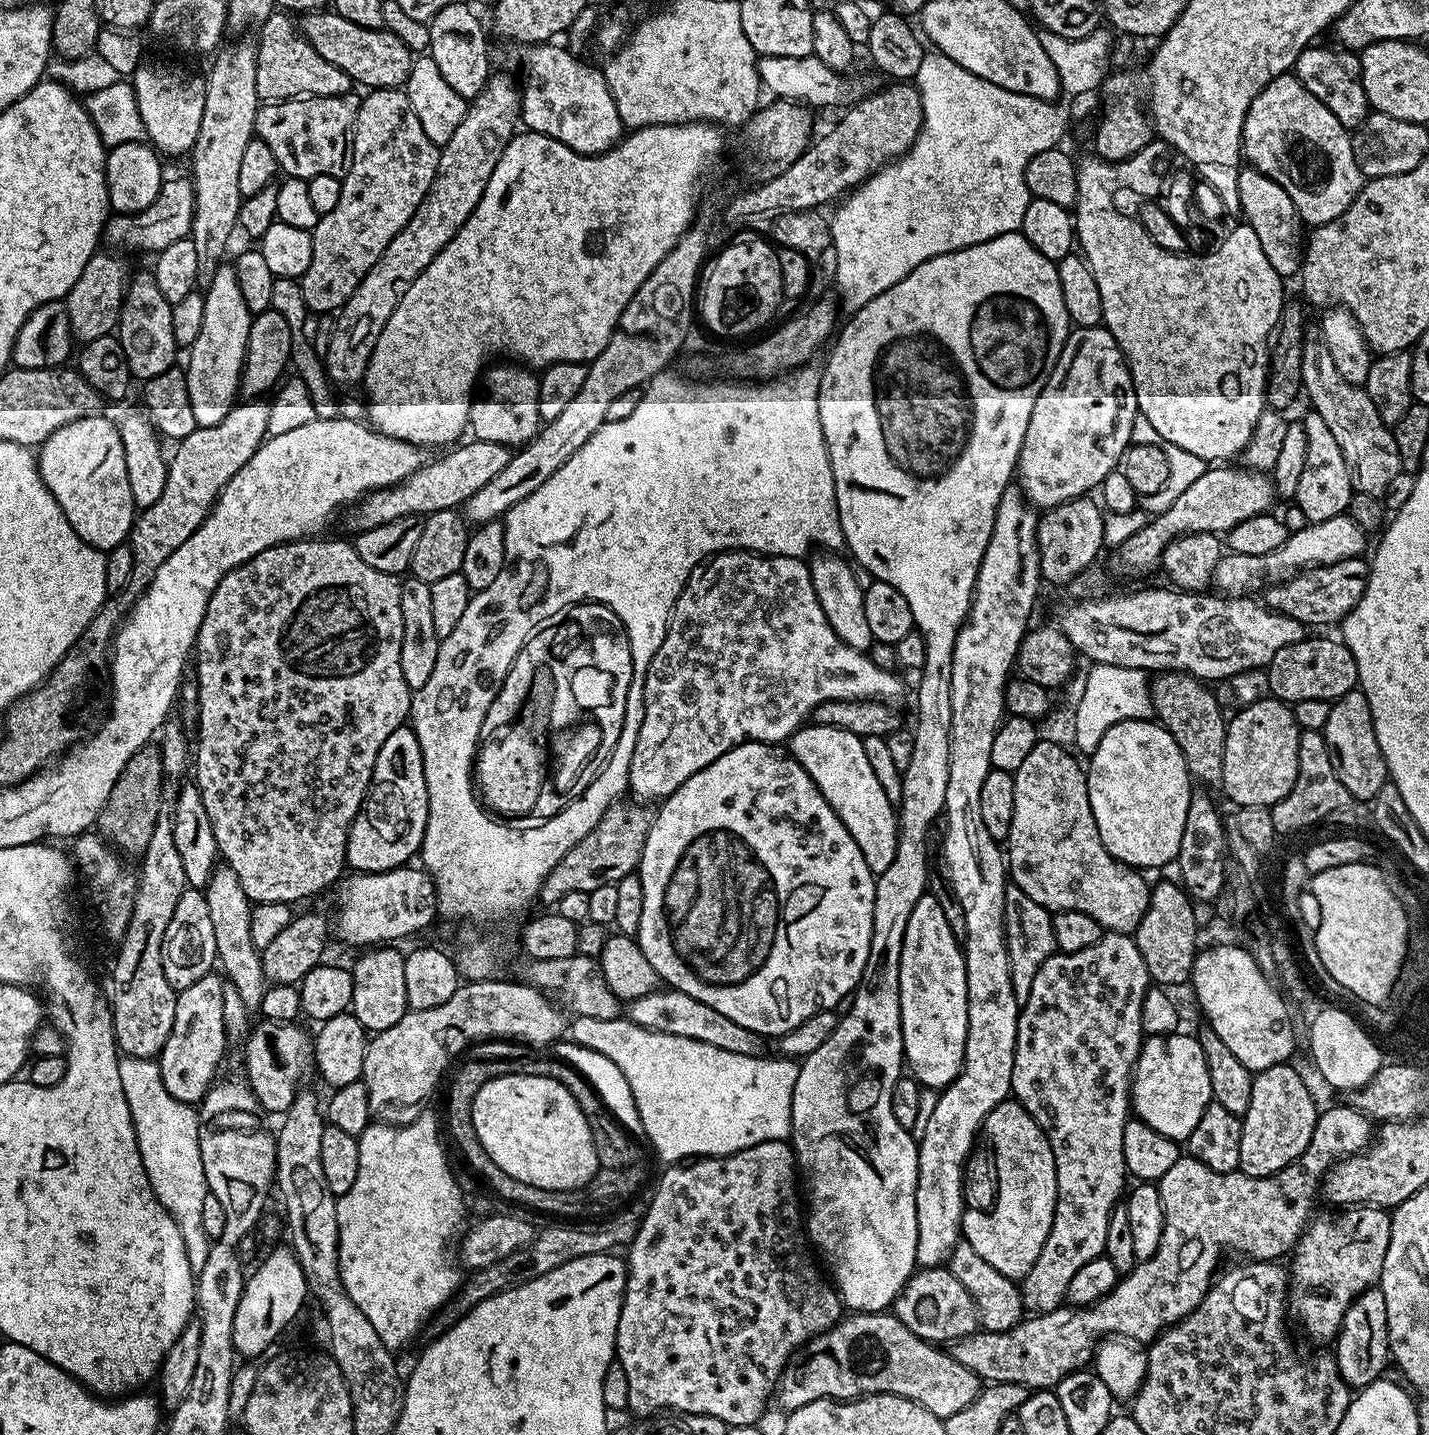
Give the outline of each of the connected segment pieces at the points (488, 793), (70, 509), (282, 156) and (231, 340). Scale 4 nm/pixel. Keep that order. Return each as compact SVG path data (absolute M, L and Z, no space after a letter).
M548 670L539 671L530 686L529 696L520 716L508 727L493 731L493 736L489 740L487 737L479 745L474 757L474 784L478 789L479 799L493 813L501 812L504 815L501 817L504 818L527 817L545 791L544 767L547 764L549 767L550 764L548 728L550 729L555 701L556 682L553 673Z
M104 414L87 416L86 418L78 418L78 422L70 422L66 426L62 426L62 430L54 430L54 434L50 434L50 438L46 438L46 442L40 445L38 449L38 463L40 466L40 477L42 482L50 490L50 494L54 494L56 499L56 507L62 510L62 514L70 522L70 526L74 526L74 530L78 534L78 538L85 540L90 546L99 548L101 552L107 554L114 546L125 543L129 539L133 523L138 515L138 509L134 498L130 494L130 478L126 478L126 454L122 450L122 438L120 437L119 427L115 423L104 417Z
M355 91L344 96L310 96L264 102L256 110L255 135L274 150L277 169L285 177L315 181L315 176L343 178L352 165L352 129L361 97Z
M221 263L204 292L202 330L198 330L198 338L186 352L190 407L201 428L222 422L222 418L226 418L228 411L237 403L253 317L242 299L242 290L238 290L238 278L232 264Z

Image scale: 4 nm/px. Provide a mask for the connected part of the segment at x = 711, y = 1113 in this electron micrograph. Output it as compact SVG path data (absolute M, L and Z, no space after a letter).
M579 1017L575 1021L576 1029L570 1032L571 1039L582 1047L597 1051L614 1062L622 1072L626 1082L630 1084L630 1091L636 1099L638 1114L641 1115L642 1126L645 1127L647 1143L664 1159L664 1162L684 1162L689 1158L702 1156L729 1156L732 1152L741 1152L750 1146L758 1146L767 1140L787 1141L792 1134L792 1099L794 1098L794 1082L798 1082L800 1073L799 1063L792 1058L775 1058L764 1060L760 1056L747 1056L746 1054L730 1054L730 1050L718 1050L714 1046L706 1046L706 1042L698 1042L694 1038L682 1038L678 1034L664 1034L658 1030L650 1030L632 1023L627 1018L619 1020L595 1020L594 1018Z

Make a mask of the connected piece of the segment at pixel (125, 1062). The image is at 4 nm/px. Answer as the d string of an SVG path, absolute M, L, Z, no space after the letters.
M121 1055L118 1075L122 1078L122 1090L126 1093L126 1106L130 1106L130 1118L134 1122L134 1134L146 1178L150 1178L150 1186L158 1202L162 1202L174 1222L178 1222L192 1271L199 1274L206 1266L213 1241L208 1239L202 1226L202 1206L210 1193L206 1170L202 1170L202 1150L198 1146L200 1118L197 1109L174 1098L174 1094L166 1090L162 1070L155 1059Z

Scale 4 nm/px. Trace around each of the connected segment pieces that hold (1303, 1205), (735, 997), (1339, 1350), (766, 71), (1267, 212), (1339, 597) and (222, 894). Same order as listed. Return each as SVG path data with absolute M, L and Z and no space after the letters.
M1340 1102L1325 1112L1323 1109L1317 1115L1314 1134L1310 1134L1310 1146L1306 1146L1306 1150L1298 1154L1298 1158L1290 1162L1290 1166L1269 1176L1247 1176L1239 1170L1210 1170L1210 1166L1202 1166L1202 1162L1198 1162L1193 1156L1181 1155L1180 1160L1174 1162L1174 1166L1170 1166L1170 1170L1166 1170L1166 1174L1162 1174L1158 1182L1164 1215L1162 1242L1158 1242L1158 1250L1154 1250L1148 1260L1139 1261L1136 1267L1123 1273L1110 1294L1093 1304L1061 1306L1052 1312L1029 1315L1010 1330L977 1330L970 1336L961 1336L951 1345L952 1356L962 1362L966 1370L974 1370L981 1381L993 1384L1014 1382L1029 1390L1052 1390L1062 1378L1091 1365L1096 1345L1106 1336L1125 1336L1141 1342L1155 1340L1164 1329L1177 1324L1183 1316L1190 1315L1202 1302L1221 1267L1220 1251L1223 1248L1245 1252L1248 1255L1245 1257L1252 1262L1276 1262L1281 1259L1279 1256L1287 1257L1313 1219L1312 1207L1316 1204L1316 1196L1318 1200L1324 1175L1334 1167L1337 1160L1356 1155L1373 1143L1373 1140L1373 1121L1351 1108L1348 1103Z
M759 742L740 744L691 776L659 805L660 813L657 816L655 813L652 820L652 829L648 831L638 869L642 882L642 926L637 930L635 939L661 981L669 989L690 994L690 998L698 998L698 1002L706 1002L706 1006L726 1014L726 1018L738 1022L738 1026L746 1026L746 1030L754 1030L762 1038L782 1037L794 1030L794 1026L806 1022L806 1018L835 1009L839 1000L847 1001L851 997L860 980L862 966L866 966L866 954L870 954L870 930L874 918L876 876L867 866L858 843L831 808L830 802L826 802L810 774L806 774L791 751L784 749L783 752L782 749L774 744Z
M1379 1287L1369 1288L1362 1295L1356 1297L1351 1306L1347 1308L1343 1316L1342 1326L1337 1332L1334 1341L1334 1355L1338 1372L1342 1375L1343 1381L1349 1386L1349 1389L1359 1390L1366 1385L1373 1384L1374 1381L1383 1377L1385 1366L1389 1365L1391 1352L1389 1350L1389 1334L1386 1326L1386 1300L1379 1290Z
M815 54L802 58L761 56L756 69L765 93L773 92L771 95L777 100L790 100L813 109L836 107L844 110L855 106L866 96L862 81L851 80L848 74L841 74L837 69L826 66L826 62L819 60Z
M1244 166L1239 171L1238 194L1243 219L1254 230L1254 234L1258 234L1258 242L1262 242L1262 250L1266 250L1266 259L1278 275L1282 278L1295 277L1302 263L1302 221L1294 202L1290 202L1290 194L1286 194L1278 182L1263 176L1257 168Z
M1364 558L1343 560L1317 568L1306 568L1286 580L1265 587L1262 600L1273 612L1281 612L1305 626L1312 624L1339 625L1358 606L1368 581L1369 561Z
M217 866L212 871L212 877L207 888L203 889L206 906L210 906L210 923L214 926L214 946L219 967L224 967L223 975L227 983L238 990L242 1002L250 1010L259 1009L266 981L262 962L260 961L261 949L254 946L254 938L250 938L250 914L254 907L248 895L242 890L238 882L238 874L227 866Z

